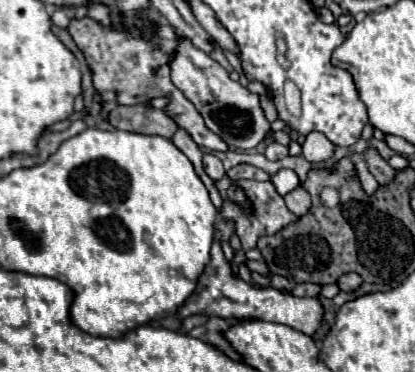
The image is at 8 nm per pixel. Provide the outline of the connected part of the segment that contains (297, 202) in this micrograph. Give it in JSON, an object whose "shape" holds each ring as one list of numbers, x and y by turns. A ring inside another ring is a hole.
{"shape":[[297,188,297,190,293,190,291,194,285,196,285,204,299,218,299,216,305,216,309,212,309,208,311,208,311,196,307,196,305,188]]}

